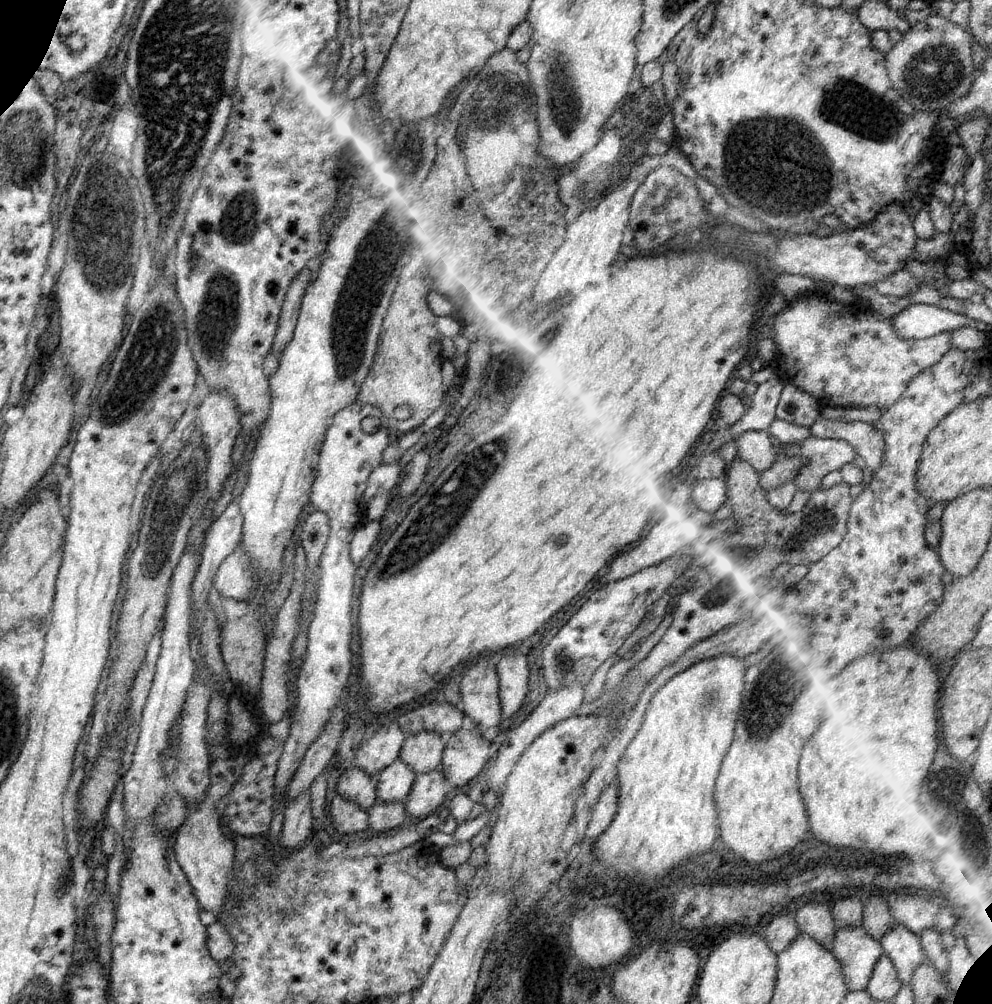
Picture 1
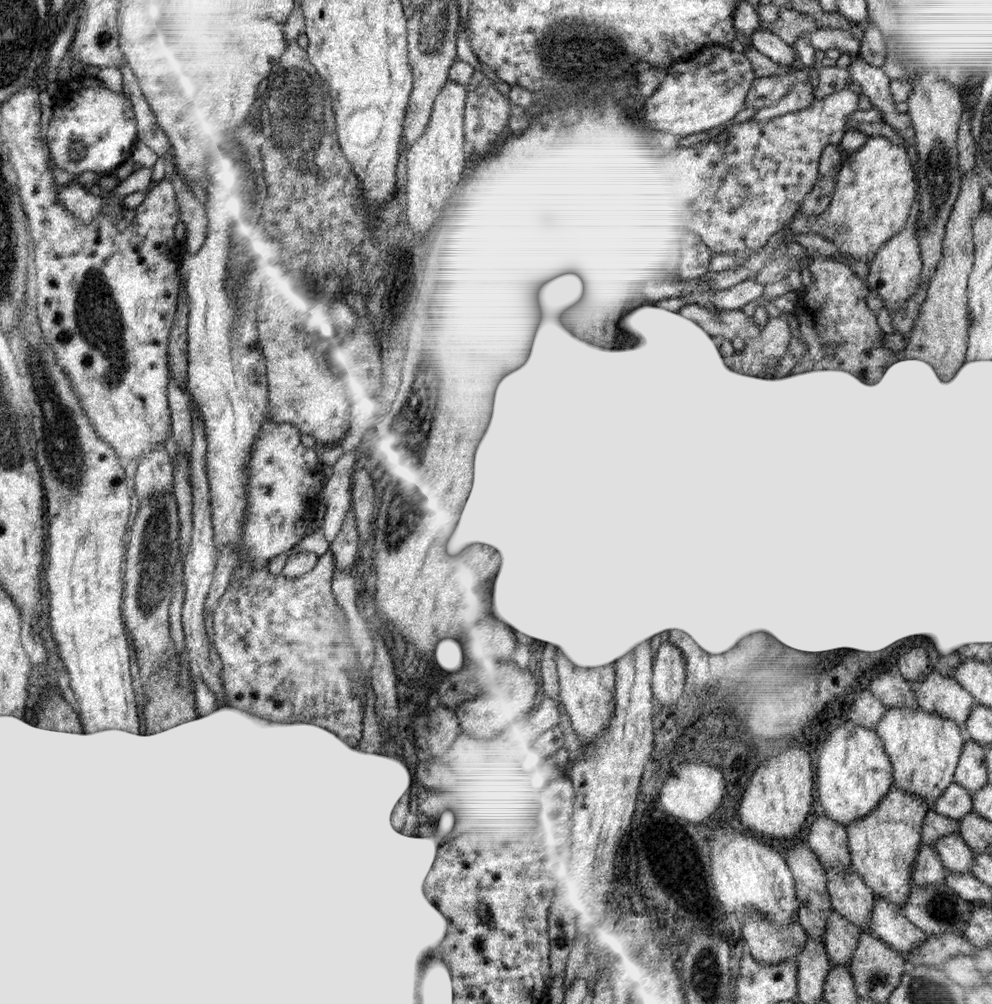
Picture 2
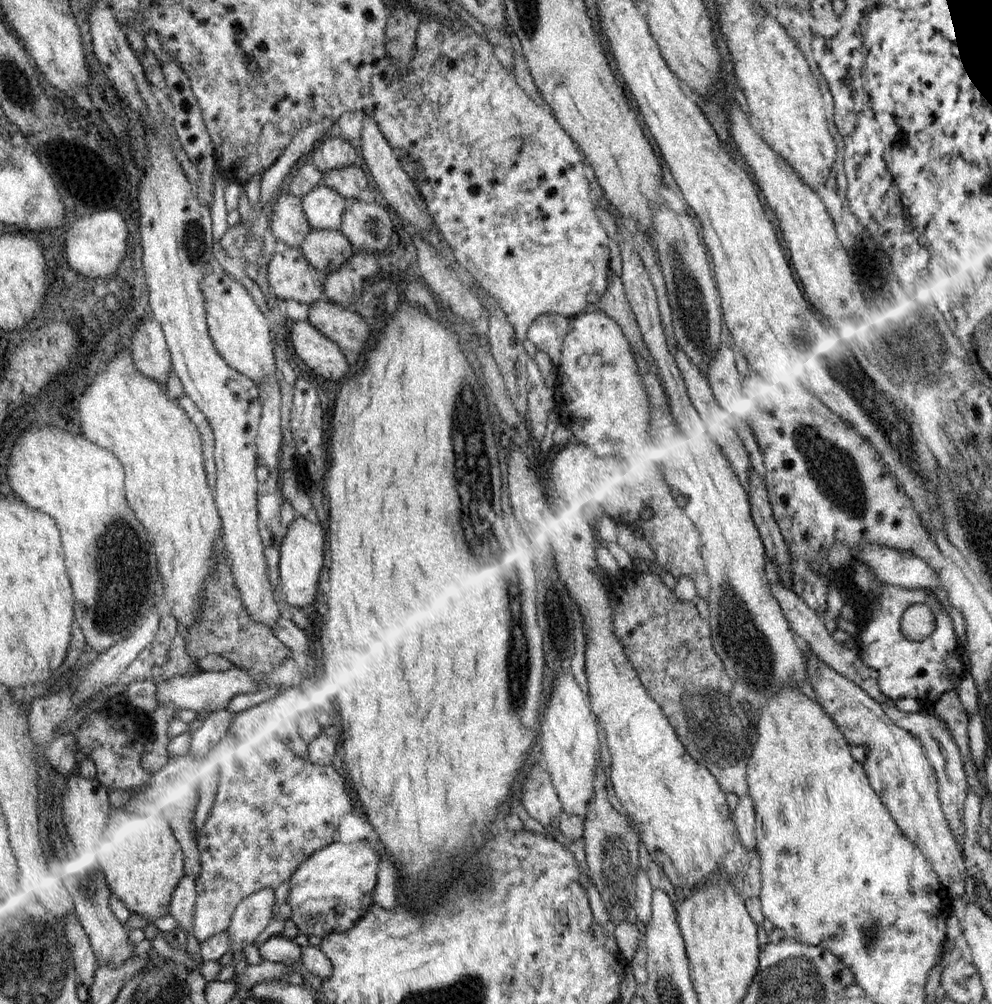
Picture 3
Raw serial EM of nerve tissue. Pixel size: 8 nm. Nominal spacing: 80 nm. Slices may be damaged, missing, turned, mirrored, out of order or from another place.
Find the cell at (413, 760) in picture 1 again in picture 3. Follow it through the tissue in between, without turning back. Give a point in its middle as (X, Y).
(327, 249)

